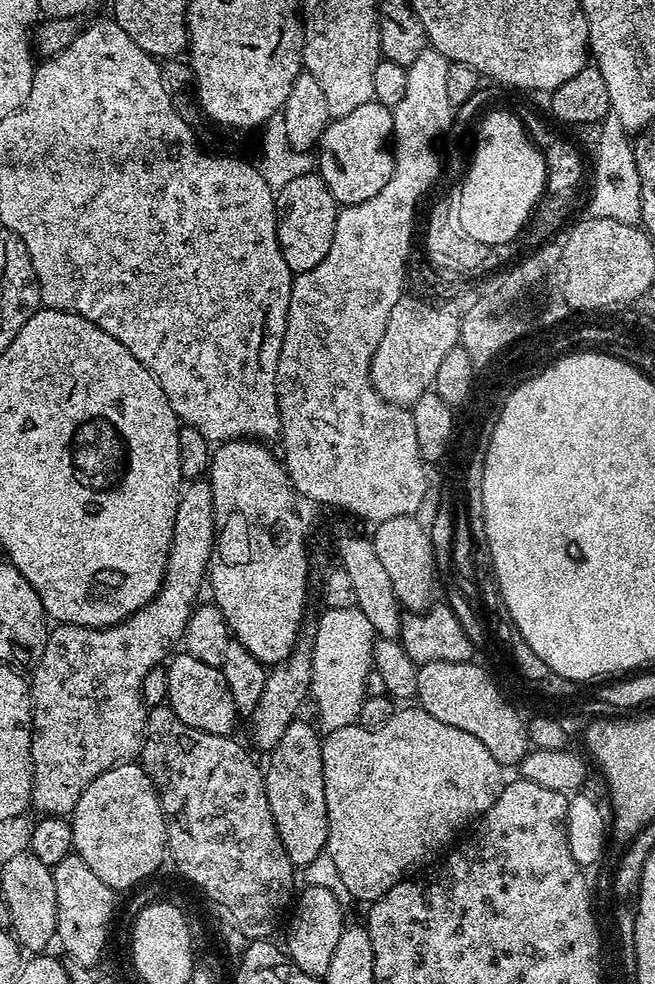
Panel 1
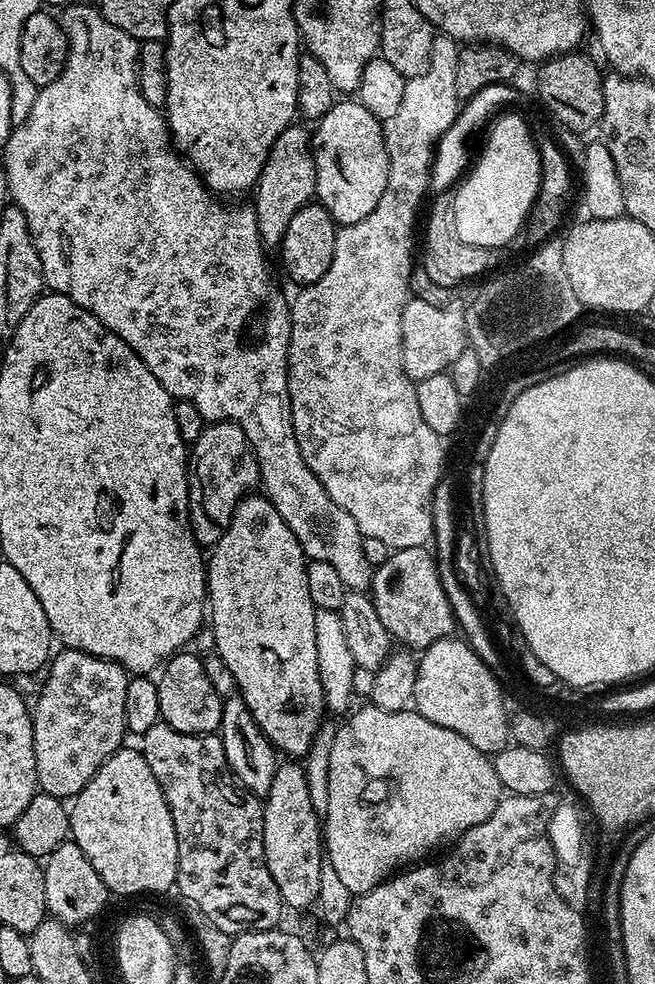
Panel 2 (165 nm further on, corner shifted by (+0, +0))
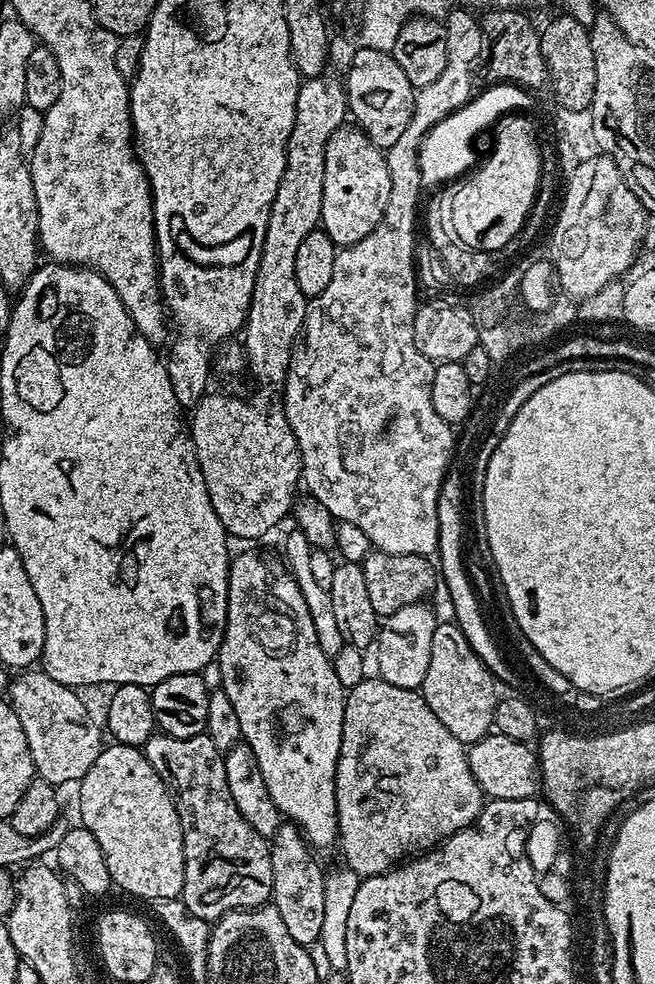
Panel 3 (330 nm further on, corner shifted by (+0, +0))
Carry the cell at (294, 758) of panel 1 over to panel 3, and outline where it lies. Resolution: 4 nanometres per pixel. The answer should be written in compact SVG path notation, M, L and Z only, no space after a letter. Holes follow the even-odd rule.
M291 822L281 823L277 832L270 837L270 847L272 850L271 907L278 910L294 942L305 946L315 945L322 934L322 918L325 917L325 869L320 869L319 862L312 857L313 849L304 839L303 832Z

